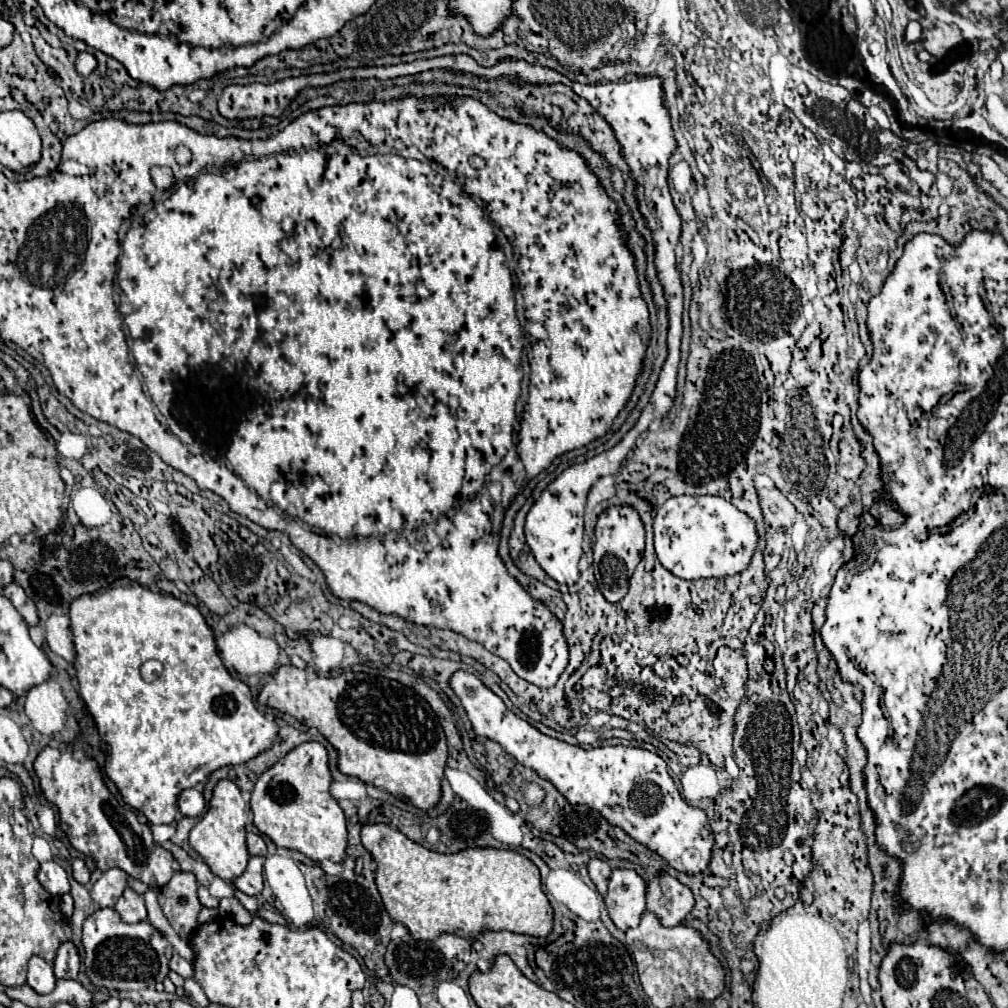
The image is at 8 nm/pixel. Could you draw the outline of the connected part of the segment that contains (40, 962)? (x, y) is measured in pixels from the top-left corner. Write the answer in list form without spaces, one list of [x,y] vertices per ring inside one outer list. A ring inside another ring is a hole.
[[[34,956],[28,964],[28,986],[38,994],[48,994],[54,990],[56,978],[52,974],[52,964],[48,964],[44,958]]]

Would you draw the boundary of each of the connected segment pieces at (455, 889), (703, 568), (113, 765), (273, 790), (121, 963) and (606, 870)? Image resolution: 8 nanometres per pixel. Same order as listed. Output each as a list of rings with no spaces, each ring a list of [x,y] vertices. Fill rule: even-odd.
[[[366,824],[362,828],[362,844],[364,848],[372,854],[374,862],[376,862],[376,886],[378,886],[378,892],[382,896],[382,902],[386,906],[386,912],[390,914],[390,918],[394,922],[400,922],[408,928],[408,932],[416,938],[416,940],[434,940],[438,938],[438,934],[444,934],[444,932],[450,932],[450,934],[460,934],[462,938],[470,938],[478,932],[484,932],[484,930],[510,930],[510,932],[516,932],[516,934],[526,934],[526,936],[548,936],[552,932],[552,906],[546,898],[546,894],[542,892],[542,884],[540,884],[540,872],[538,868],[522,854],[514,852],[514,850],[498,850],[498,848],[466,848],[466,850],[460,850],[456,854],[440,854],[440,852],[434,852],[434,850],[428,850],[416,842],[412,842],[410,838],[406,838],[400,830],[388,826],[388,824]]]
[[[674,496],[666,500],[654,518],[654,546],[658,560],[664,568],[668,568],[674,576],[684,580],[698,580],[698,578],[724,578],[730,574],[742,572],[758,544],[758,534],[754,522],[740,512],[736,506],[726,502],[718,496]]]
[[[118,578],[114,580],[112,584],[100,588],[98,592],[94,594],[82,594],[80,598],[76,598],[72,604],[70,604],[70,630],[74,634],[74,650],[76,650],[76,658],[74,658],[74,668],[76,668],[76,678],[78,678],[78,692],[80,692],[80,698],[82,702],[86,704],[86,710],[88,714],[92,716],[94,724],[96,724],[96,730],[100,734],[100,742],[102,742],[102,750],[106,752],[106,776],[118,786],[124,802],[132,808],[136,808],[138,812],[142,812],[150,824],[172,824],[176,820],[176,812],[178,812],[178,794],[184,790],[184,788],[192,788],[200,782],[204,782],[208,778],[210,772],[222,768],[222,766],[230,766],[230,764],[244,764],[248,760],[252,760],[254,756],[258,756],[260,752],[268,750],[278,734],[278,724],[276,722],[270,722],[266,720],[258,710],[256,706],[252,704],[252,694],[250,694],[250,688],[242,682],[242,680],[236,680],[228,674],[228,670],[224,668],[220,656],[218,656],[218,650],[216,650],[216,642],[214,642],[214,636],[212,636],[212,630],[206,626],[202,614],[198,612],[198,608],[190,606],[190,604],[184,604],[180,602],[178,598],[170,596],[170,594],[164,594],[164,592],[152,592],[150,588],[146,586],[140,586],[138,582],[130,580],[130,578]],[[146,660],[160,660],[164,664],[164,672],[158,680],[154,682],[144,682],[140,678],[140,666],[142,662]]]
[[[320,742],[296,746],[256,780],[250,798],[254,826],[276,846],[298,850],[314,862],[342,862],[346,856],[346,818],[330,796],[330,782],[326,748]]]
[[[100,908],[84,922],[84,966],[94,986],[108,990],[140,990],[142,982],[162,982],[170,972],[174,946],[150,922],[126,924],[114,908]]]
[[[592,858],[588,862],[588,874],[590,874],[590,880],[594,882],[596,890],[604,896],[606,884],[608,884],[608,878],[610,878],[610,864],[602,858]]]

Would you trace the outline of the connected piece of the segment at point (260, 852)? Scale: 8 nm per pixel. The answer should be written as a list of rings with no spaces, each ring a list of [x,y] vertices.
[[[248,834],[248,852],[250,856],[266,856],[266,844],[260,834]]]

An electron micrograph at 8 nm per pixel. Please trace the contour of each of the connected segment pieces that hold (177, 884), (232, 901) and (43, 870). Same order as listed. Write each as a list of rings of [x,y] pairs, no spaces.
[[[176,872],[166,886],[158,888],[158,902],[176,934],[182,940],[190,940],[198,928],[196,914],[202,908],[196,894],[194,874]]]
[[[222,898],[218,910],[220,910],[220,916],[230,918],[230,920],[242,924],[242,926],[252,922],[252,914],[236,898]]]
[[[54,860],[40,864],[38,882],[40,882],[52,896],[62,896],[62,894],[70,892],[68,874],[66,874],[66,870],[64,870],[58,862],[54,862]]]

